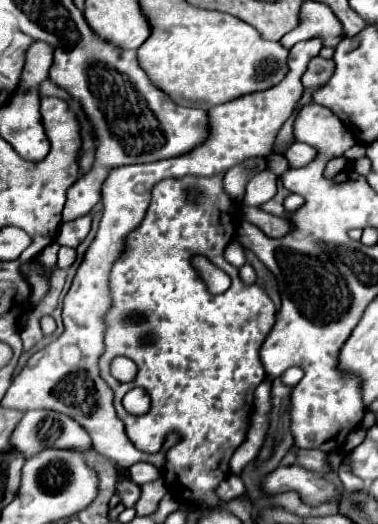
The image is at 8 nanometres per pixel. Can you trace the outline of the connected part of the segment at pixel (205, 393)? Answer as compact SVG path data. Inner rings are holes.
M219 172L211 178L183 176L167 178L155 184L143 224L127 236L125 250L113 264L109 275L113 310L107 314L107 348L99 360L101 376L115 392L115 408L119 418L125 422L129 440L137 450L157 454L161 452L165 434L181 434L181 442L165 452L165 484L181 502L191 502L193 506L207 504L207 508L219 506L221 500L215 496L213 488L229 476L231 454L247 438L249 418L253 412L253 392L265 378L265 370L259 360L259 348L267 332L271 332L275 326L277 312L265 290L257 284L243 284L239 278L239 268L231 266L223 258L223 252L233 240L239 222L233 220L237 218L237 210L233 210L237 204L227 192L223 192L223 176L225 172ZM189 186L201 188L201 198L197 202L187 200L185 188ZM193 256L205 256L211 264L227 272L231 276L231 288L223 294L209 294L205 282L191 264ZM145 334L151 334L151 344L141 342ZM115 356L127 356L139 366L133 382L123 384L111 376L109 362ZM135 386L145 388L151 398L151 408L145 416L129 416L121 404L121 398ZM214 468L221 468L221 474L215 474L217 470Z

